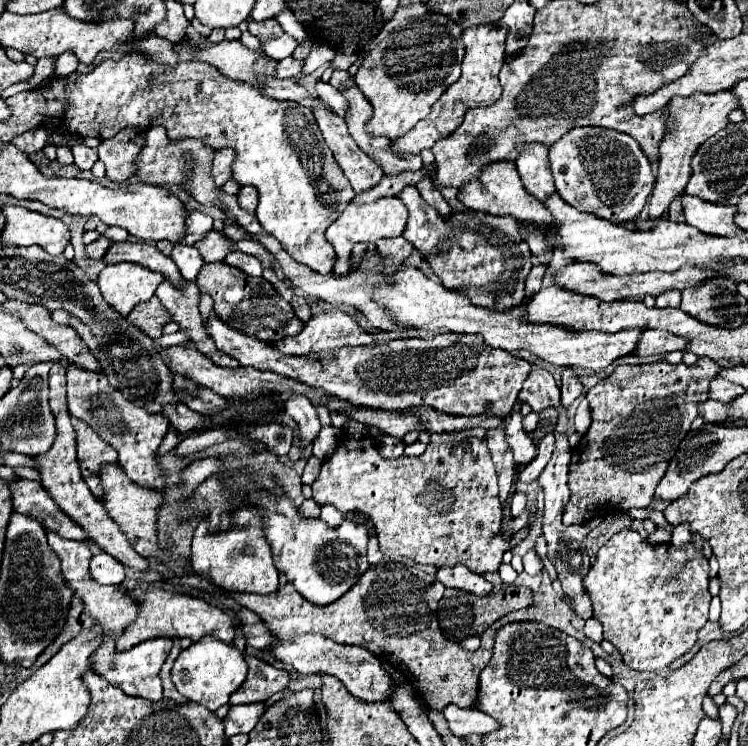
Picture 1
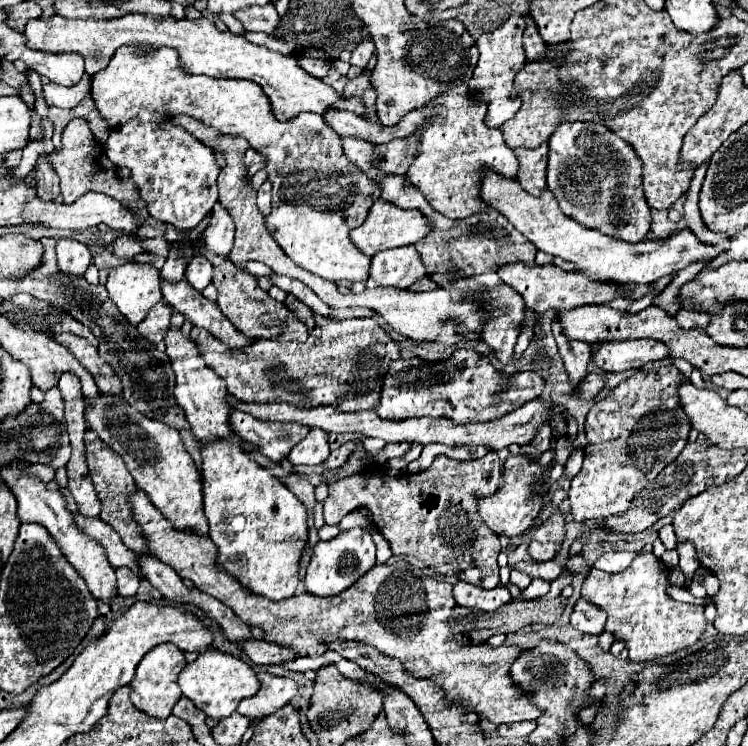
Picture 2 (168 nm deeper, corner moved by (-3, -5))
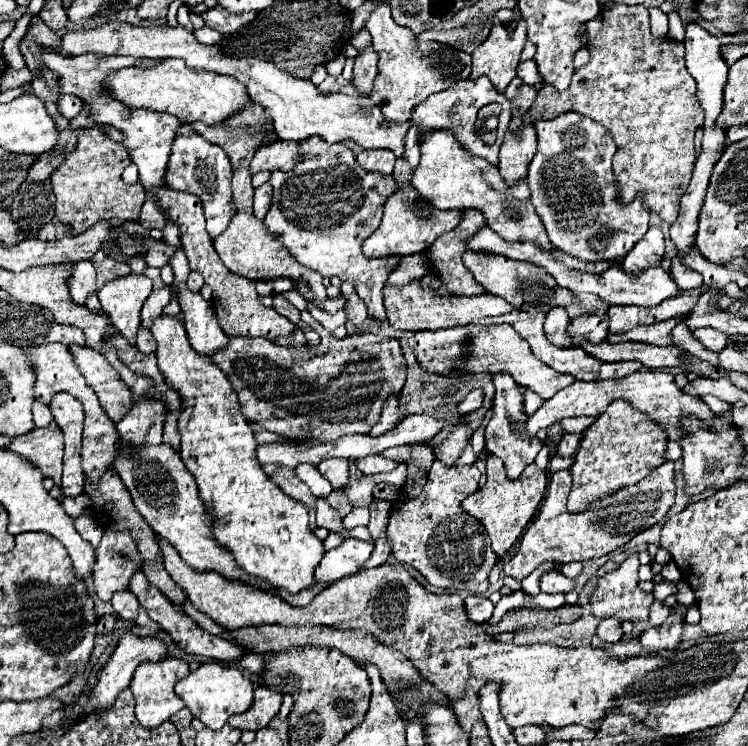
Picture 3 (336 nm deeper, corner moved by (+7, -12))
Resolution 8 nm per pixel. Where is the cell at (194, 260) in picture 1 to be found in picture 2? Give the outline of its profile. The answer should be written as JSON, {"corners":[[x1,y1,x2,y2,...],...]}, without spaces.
{"corners":[[195,255,185,269,185,279,197,289,203,291,213,277,213,265,203,257,203,255]]}

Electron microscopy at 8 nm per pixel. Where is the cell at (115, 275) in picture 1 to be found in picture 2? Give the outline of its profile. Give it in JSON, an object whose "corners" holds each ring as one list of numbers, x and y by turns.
{"corners":[[135,261,111,269,105,287,111,301,131,325,143,321,149,309,163,299,159,271,155,267,145,267,139,263,135,265]]}

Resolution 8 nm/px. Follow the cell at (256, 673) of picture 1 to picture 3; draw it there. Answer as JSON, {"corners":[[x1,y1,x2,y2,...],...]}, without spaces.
{"corners":[[257,686,253,706,243,714,231,716,227,722,229,726,239,730,259,730,265,728,277,716,279,708,281,708,281,694,271,688]]}

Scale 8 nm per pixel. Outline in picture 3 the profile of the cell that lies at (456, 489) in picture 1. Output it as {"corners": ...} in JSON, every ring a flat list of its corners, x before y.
{"corners":[[433,462,421,496,413,500,401,498,399,504,393,504,387,526,393,556,419,570,433,586,469,590,473,594,483,594,489,588,487,578,497,562,497,554,489,548,485,528,461,508,465,496,479,490,479,478,481,472,475,466,447,468,441,462]]}

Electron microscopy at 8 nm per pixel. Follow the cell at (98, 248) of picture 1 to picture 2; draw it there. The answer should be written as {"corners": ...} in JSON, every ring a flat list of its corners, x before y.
{"corners":[[119,235,113,241,113,255,117,257,129,257,133,259,137,253,143,253,145,249,131,237,131,235]]}

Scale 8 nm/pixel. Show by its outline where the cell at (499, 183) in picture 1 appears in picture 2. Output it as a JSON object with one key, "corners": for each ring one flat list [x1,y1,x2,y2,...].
{"corners":[[459,85,459,87,453,87,447,93,441,93,439,97,435,97,425,109,411,111,407,117,403,117,393,127,369,123,363,117,359,117,351,111,343,111,343,109,329,109,327,113,323,113,323,121,327,121,327,125,331,129,335,129,335,133,339,133,341,137,353,135,353,137,367,139,374,145,380,145,395,138,407,137,425,119,433,117,429,121,429,127,423,133,423,145,421,145,413,165,405,173,405,177,411,185,415,185,425,195,425,199,431,203,433,209,437,209,439,213,451,217,451,219,465,219,467,215,475,215,475,213,491,207,491,203,483,201,483,197,481,197,481,181,483,181,485,171,493,171,507,179,515,179,517,171,519,171,517,157,503,141,501,131,489,129,483,123,485,113,487,113,487,105,479,103,479,101,477,103,469,101,467,85]]}

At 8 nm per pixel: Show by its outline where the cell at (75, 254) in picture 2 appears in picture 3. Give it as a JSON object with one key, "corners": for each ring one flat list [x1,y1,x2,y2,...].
{"corners":[[77,262,73,268,73,276,69,278,69,290,75,302,85,304,89,294,97,292,95,286,95,268,91,262]]}

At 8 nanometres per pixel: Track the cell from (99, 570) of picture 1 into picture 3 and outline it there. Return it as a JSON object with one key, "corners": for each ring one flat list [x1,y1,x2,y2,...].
{"corners":[[117,592,111,600,113,608,115,608,115,614,123,620,129,620,129,622,135,622,137,620,137,614,139,614,139,602,137,598,131,594,131,592]]}

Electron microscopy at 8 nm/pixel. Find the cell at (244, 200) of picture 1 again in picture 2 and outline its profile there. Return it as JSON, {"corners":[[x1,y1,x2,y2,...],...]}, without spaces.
{"corners":[[265,181,257,191,257,207,263,215,271,213,271,183]]}

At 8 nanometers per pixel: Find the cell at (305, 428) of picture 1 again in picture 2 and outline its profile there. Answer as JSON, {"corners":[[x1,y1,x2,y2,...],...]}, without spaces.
{"corners":[[309,429,307,439,289,453,289,463,293,465,319,465,329,457,327,433,321,429]]}

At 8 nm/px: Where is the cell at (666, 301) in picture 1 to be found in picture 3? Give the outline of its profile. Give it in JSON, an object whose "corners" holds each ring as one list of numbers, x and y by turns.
{"corners":[[715,328,693,330,693,336,711,352,721,352,721,348,725,348,725,344,729,344,729,336,725,332,715,330]]}

